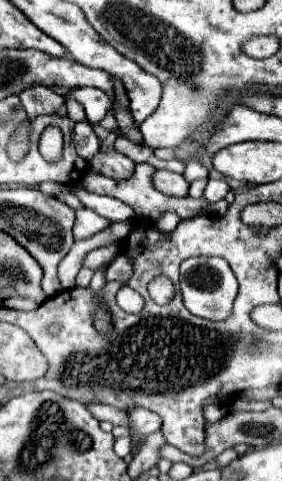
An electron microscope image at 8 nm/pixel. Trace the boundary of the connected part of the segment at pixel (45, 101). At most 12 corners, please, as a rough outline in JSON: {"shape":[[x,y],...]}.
{"shape":[[29,87],[19,95],[29,117],[53,115],[63,97],[49,87]]}

